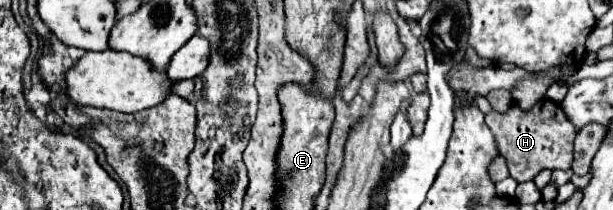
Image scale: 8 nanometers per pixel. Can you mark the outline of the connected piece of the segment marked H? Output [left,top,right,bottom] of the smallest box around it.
[485,101,575,183]

